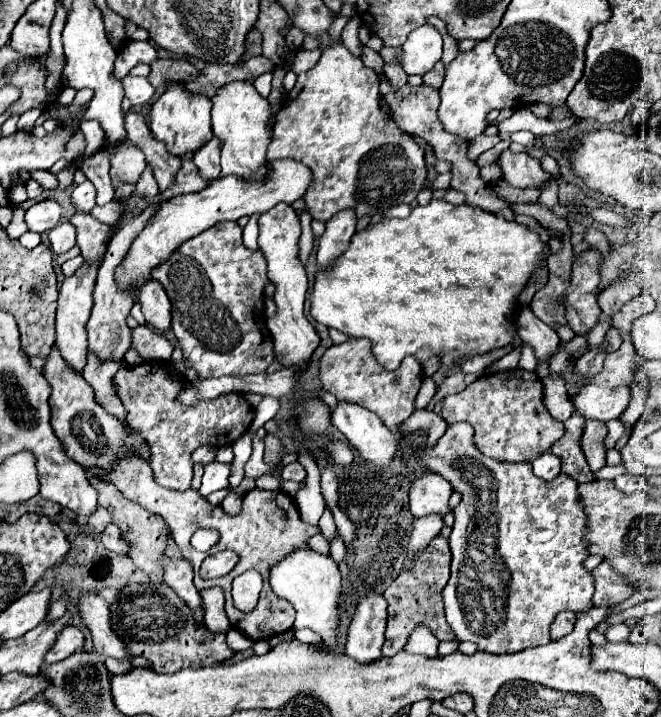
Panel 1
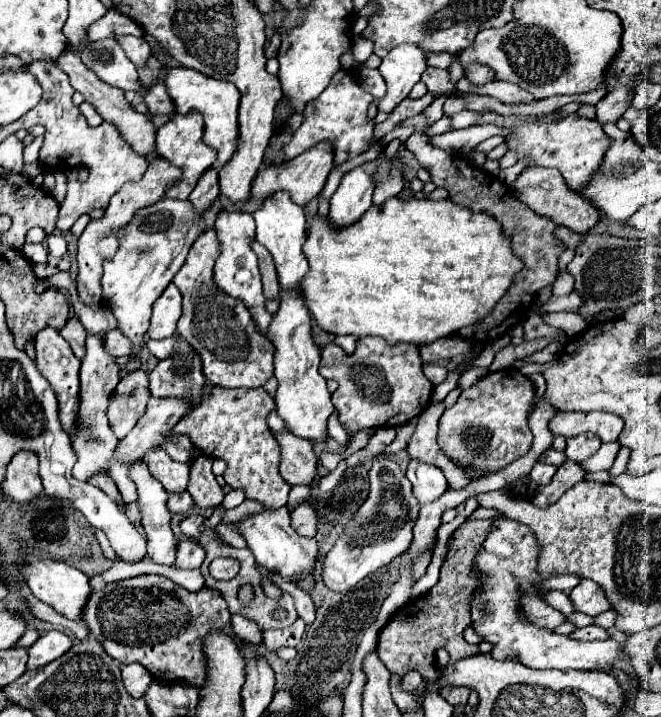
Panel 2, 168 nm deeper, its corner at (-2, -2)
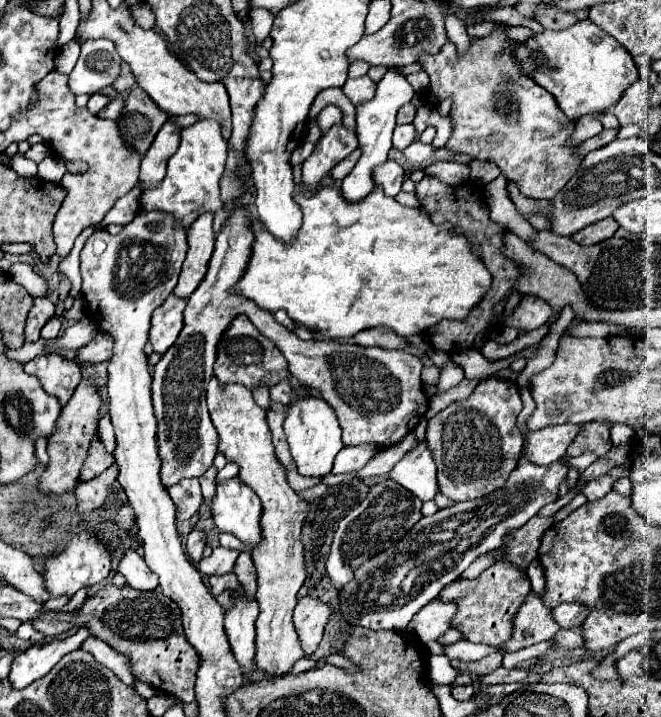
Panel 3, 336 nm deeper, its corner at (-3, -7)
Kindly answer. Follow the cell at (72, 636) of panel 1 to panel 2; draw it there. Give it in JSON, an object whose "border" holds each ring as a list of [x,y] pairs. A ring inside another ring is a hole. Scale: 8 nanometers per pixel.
{"border":[[[51,630],[45,636],[41,636],[33,646],[29,646],[29,660],[27,660],[27,670],[41,668],[61,654],[65,654],[71,648],[71,638],[65,636],[59,630]]]}

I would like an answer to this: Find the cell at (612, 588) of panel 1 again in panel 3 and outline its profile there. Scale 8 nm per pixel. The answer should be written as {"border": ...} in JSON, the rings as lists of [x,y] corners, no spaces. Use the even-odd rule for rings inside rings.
{"border":[[[560,603],[554,607],[554,619],[560,623],[562,629],[566,627],[580,627],[590,615],[590,609],[586,609],[582,603]]]}

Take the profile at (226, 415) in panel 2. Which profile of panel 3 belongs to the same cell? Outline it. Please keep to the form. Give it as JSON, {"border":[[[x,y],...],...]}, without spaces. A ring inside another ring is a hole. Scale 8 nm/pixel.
{"border":[[[212,379],[208,383],[208,407],[218,433],[218,453],[222,453],[228,463],[236,463],[240,467],[238,477],[262,501],[262,531],[266,535],[266,543],[262,543],[258,551],[252,551],[258,573],[256,601],[260,607],[256,619],[256,663],[260,671],[284,675],[292,669],[294,661],[302,657],[300,639],[292,623],[292,611],[296,605],[296,595],[306,579],[304,543],[300,535],[312,503],[304,501],[288,485],[286,471],[274,453],[266,411],[256,405],[250,389],[242,385],[218,387],[218,381]]]}

